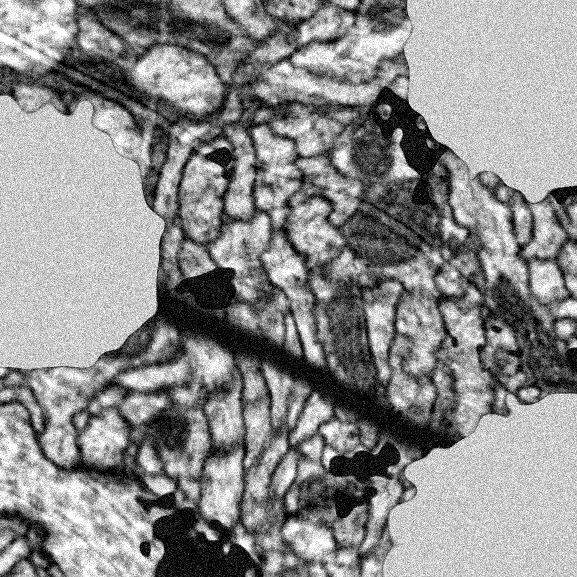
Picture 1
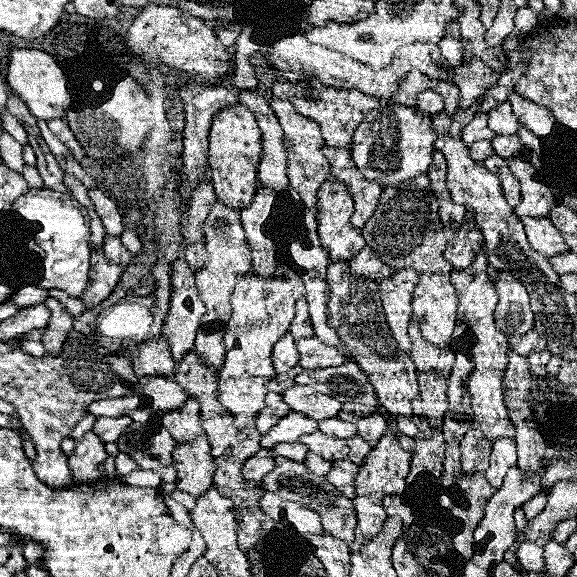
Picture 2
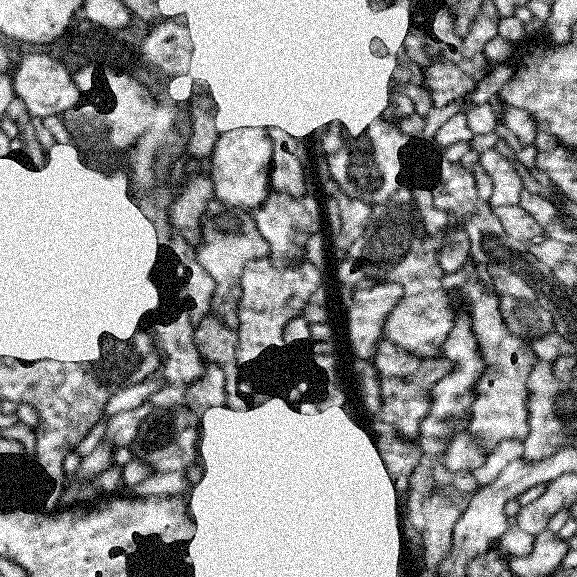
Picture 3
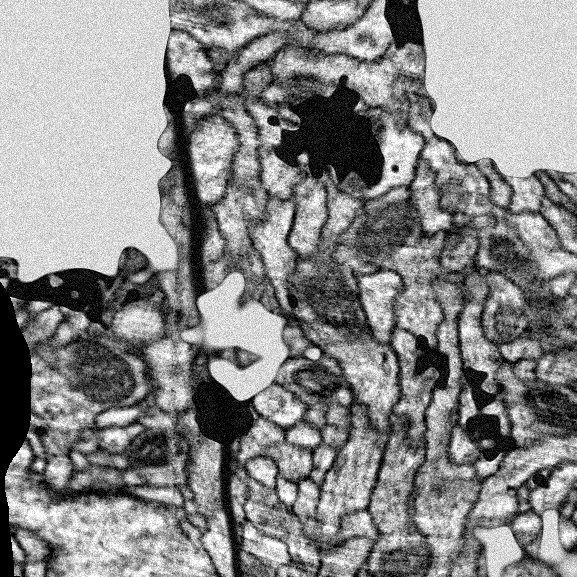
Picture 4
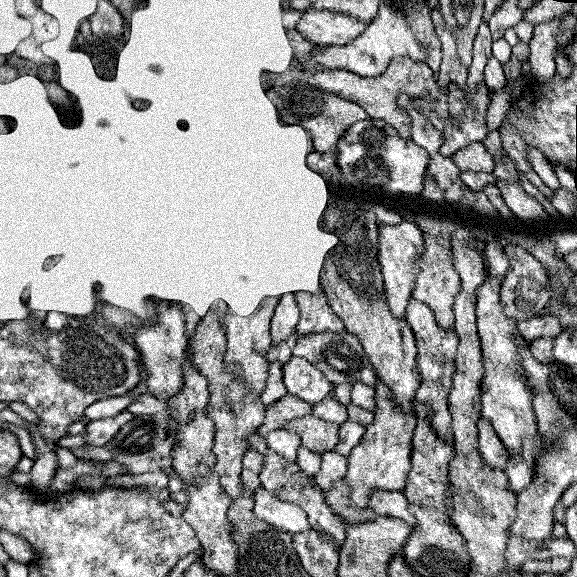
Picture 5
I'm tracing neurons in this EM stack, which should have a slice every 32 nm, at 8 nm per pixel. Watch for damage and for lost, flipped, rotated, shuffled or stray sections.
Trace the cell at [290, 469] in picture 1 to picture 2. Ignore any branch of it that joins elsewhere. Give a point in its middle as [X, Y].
[259, 465]

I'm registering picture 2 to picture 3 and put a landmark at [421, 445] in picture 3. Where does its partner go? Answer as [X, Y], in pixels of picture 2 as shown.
[445, 441]

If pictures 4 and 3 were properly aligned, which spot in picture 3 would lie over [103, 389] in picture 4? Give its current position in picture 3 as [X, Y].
[110, 370]

